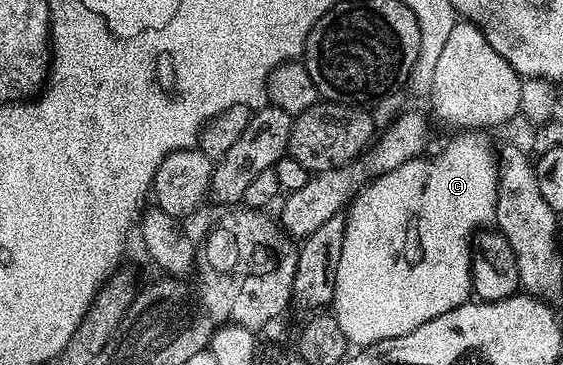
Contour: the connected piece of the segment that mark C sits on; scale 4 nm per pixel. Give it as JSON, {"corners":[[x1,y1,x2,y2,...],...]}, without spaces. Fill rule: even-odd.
{"corners":[[476,130,457,133,453,140,442,149,438,155,418,157,399,165,399,169,391,169,391,173,380,175,378,179,365,184,353,196,345,215,345,232,343,233,343,253,339,257,339,269,335,277,335,293,331,304,332,314,337,316,339,325,343,329,346,340,350,344,368,345,387,341,395,337,403,337,411,333,411,329,419,329,427,321,455,309,459,305,470,302,473,282,471,281,471,240,479,229,485,229,497,217,497,169,499,166,495,147,484,139,484,134]]}

